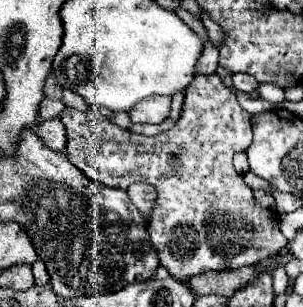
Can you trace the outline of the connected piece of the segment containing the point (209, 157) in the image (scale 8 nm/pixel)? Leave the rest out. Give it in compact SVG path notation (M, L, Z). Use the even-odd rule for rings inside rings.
M195 76L191 86L185 90L185 108L179 120L171 130L157 136L143 136L121 130L111 120L103 118L103 114L97 110L79 112L75 108L65 108L59 118L67 130L65 152L71 164L75 164L91 180L111 188L127 188L133 182L149 182L157 190L157 202L151 210L147 228L161 266L173 278L187 280L203 272L223 272L241 266L255 266L287 246L287 238L279 230L277 214L263 208L253 198L251 188L233 168L233 154L245 152L251 144L251 114L239 106L235 92L227 88L219 76ZM169 154L189 154L189 164L175 168L169 164Z

